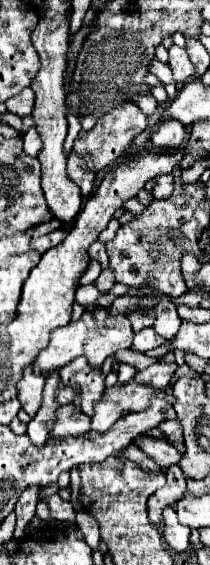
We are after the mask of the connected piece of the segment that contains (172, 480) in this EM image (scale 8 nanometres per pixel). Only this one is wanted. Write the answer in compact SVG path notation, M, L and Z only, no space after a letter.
M178 465L166 469L166 485L148 497L148 517L154 525L162 519L162 509L176 505L186 495L186 479Z

